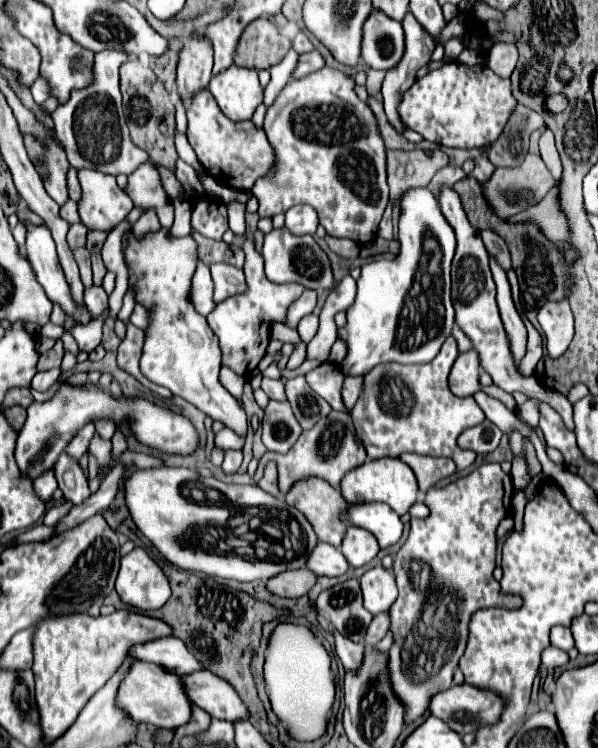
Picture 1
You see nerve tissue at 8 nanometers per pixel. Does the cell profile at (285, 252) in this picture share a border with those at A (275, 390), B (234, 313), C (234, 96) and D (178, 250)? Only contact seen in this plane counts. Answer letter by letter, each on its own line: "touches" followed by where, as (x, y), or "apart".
A: apart
B: touches (273, 281)
C: apart
D: apart

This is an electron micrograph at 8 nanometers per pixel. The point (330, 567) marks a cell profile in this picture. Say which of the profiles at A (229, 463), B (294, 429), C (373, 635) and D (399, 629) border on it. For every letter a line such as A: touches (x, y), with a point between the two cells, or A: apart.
A: apart
B: apart
C: apart
D: apart

